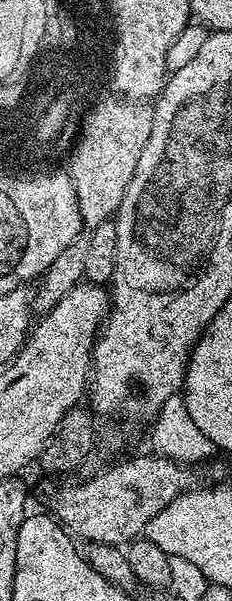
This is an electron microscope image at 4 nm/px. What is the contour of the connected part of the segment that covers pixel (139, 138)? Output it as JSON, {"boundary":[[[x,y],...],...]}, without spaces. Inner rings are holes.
{"boundary":[[[111,94],[111,97],[108,100],[99,100],[95,105],[92,106],[91,109],[88,110],[87,113],[83,116],[83,125],[79,128],[79,138],[71,152],[71,158],[69,160],[69,166],[67,166],[67,173],[70,177],[71,181],[74,184],[74,192],[77,194],[78,200],[78,210],[81,214],[81,218],[83,219],[83,227],[84,229],[79,231],[77,234],[77,238],[73,240],[69,244],[69,246],[65,247],[64,250],[61,250],[59,254],[57,254],[57,258],[50,263],[47,267],[46,272],[43,274],[40,279],[39,288],[36,287],[32,297],[32,307],[34,311],[41,316],[47,315],[48,312],[51,312],[53,306],[57,304],[61,299],[65,298],[69,291],[76,288],[76,286],[82,283],[84,279],[84,270],[85,270],[85,257],[87,251],[89,251],[89,234],[87,230],[96,228],[97,226],[101,226],[107,221],[110,221],[112,217],[114,217],[115,213],[119,211],[119,207],[121,206],[121,198],[125,198],[125,190],[129,190],[129,182],[133,182],[133,174],[137,170],[137,162],[141,159],[141,150],[145,150],[145,142],[149,142],[149,130],[153,130],[153,114],[155,113],[154,107],[150,103],[144,102],[142,100],[128,100],[118,94]]]}

